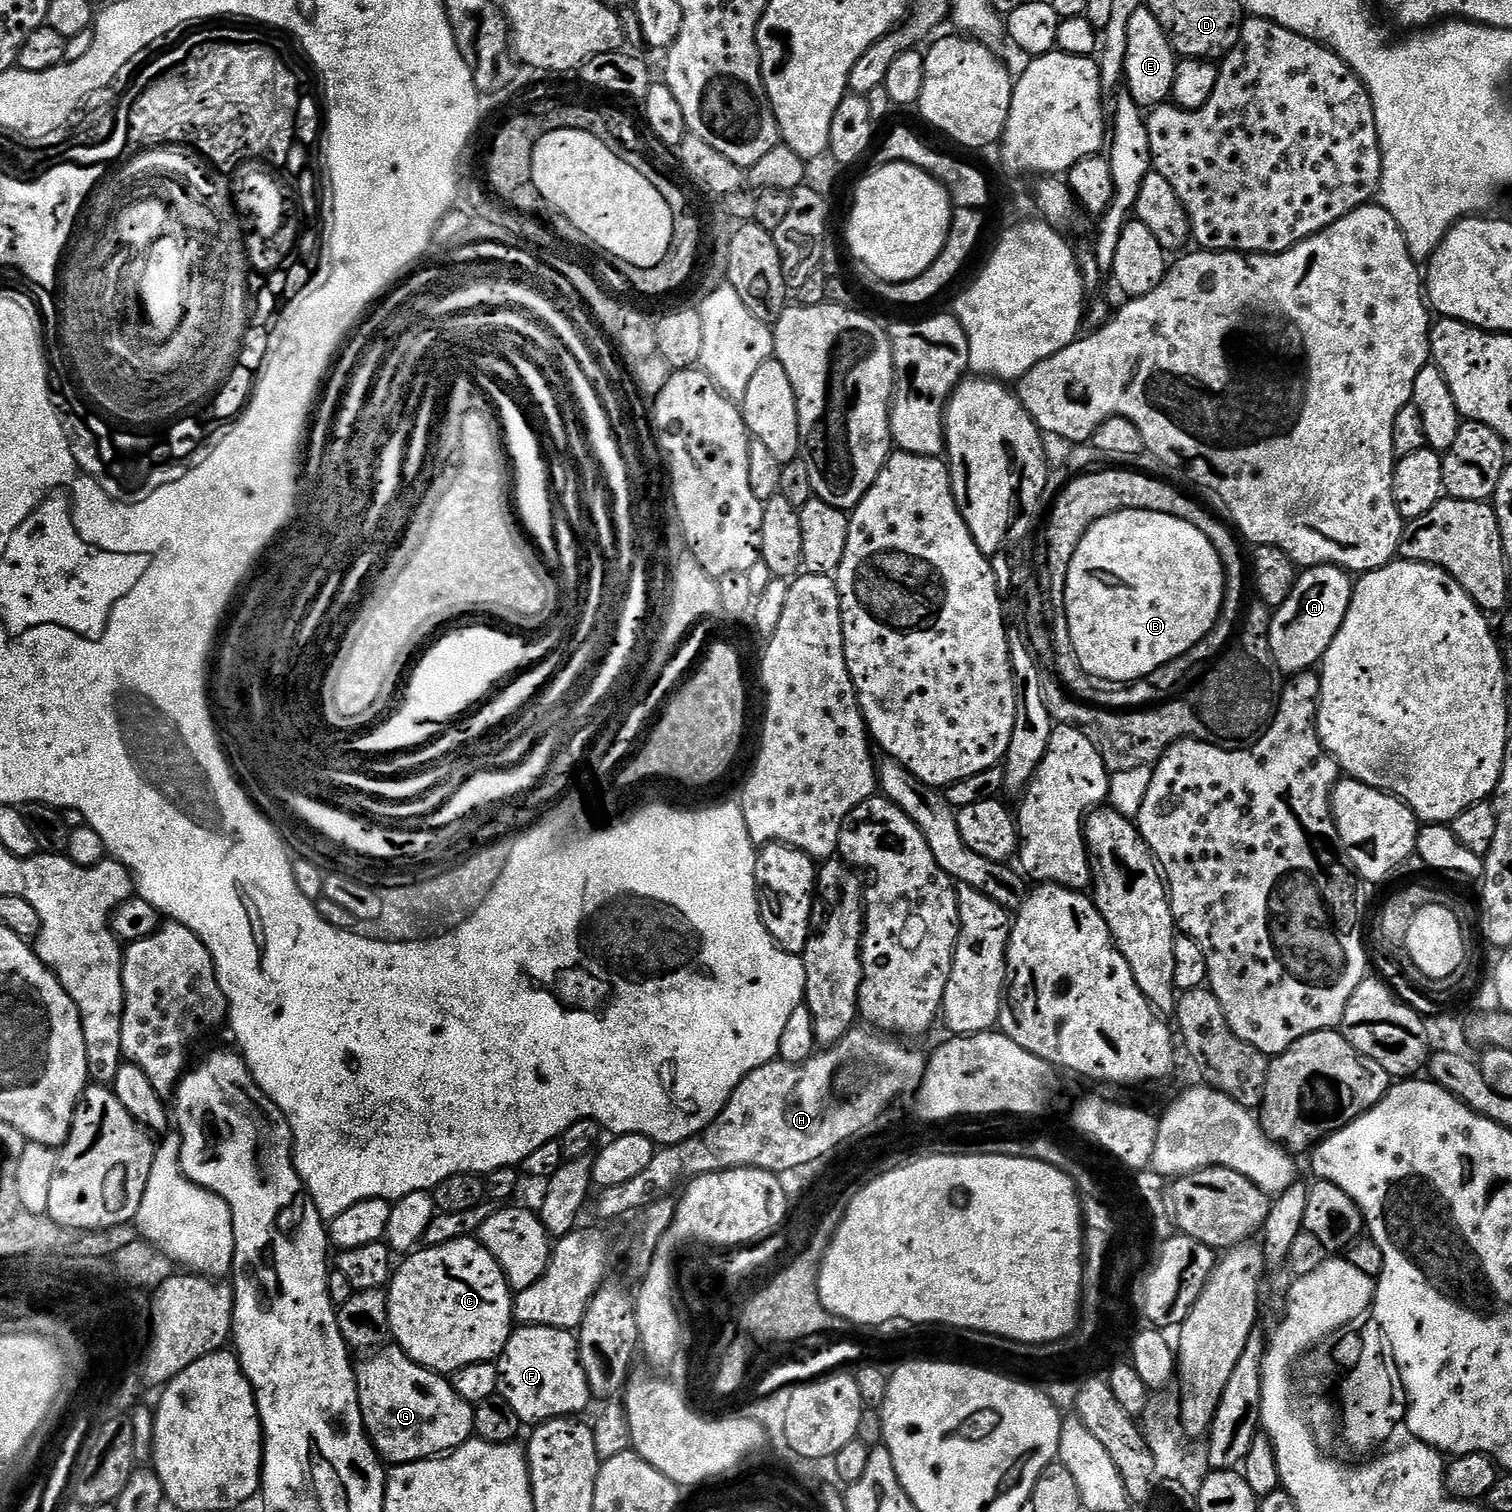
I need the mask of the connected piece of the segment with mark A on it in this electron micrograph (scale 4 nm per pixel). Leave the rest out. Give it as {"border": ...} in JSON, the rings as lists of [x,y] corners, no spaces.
{"border":[[[1335,564],[1305,569],[1296,580],[1286,602],[1273,611],[1266,644],[1275,664],[1286,676],[1313,669],[1324,657],[1349,609],[1355,588],[1351,575]]]}

